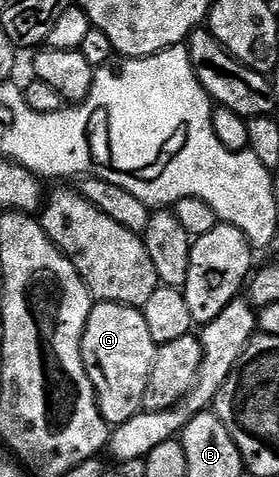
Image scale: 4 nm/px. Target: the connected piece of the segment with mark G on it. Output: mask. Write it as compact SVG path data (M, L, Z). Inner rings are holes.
M97 302L87 319L80 345L84 367L106 423L115 427L126 423L126 419L134 419L134 415L143 410L142 395L146 395L150 367L154 367L154 355L158 348L154 339L150 339L150 327L143 312L128 305Z

